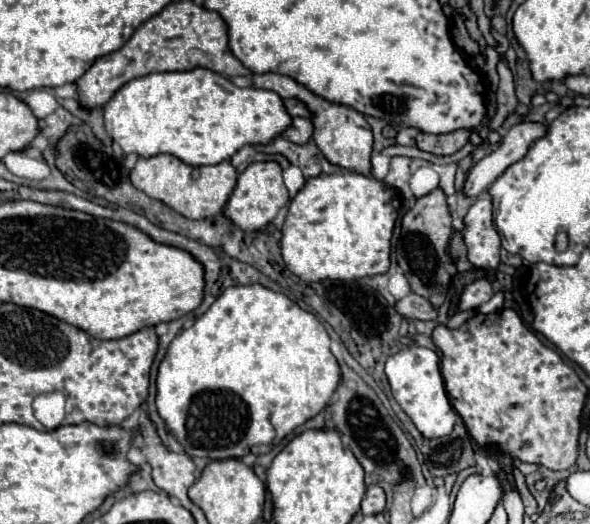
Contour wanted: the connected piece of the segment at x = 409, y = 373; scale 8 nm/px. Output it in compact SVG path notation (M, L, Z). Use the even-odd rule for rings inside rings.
M419 345L405 347L403 351L391 355L385 361L385 375L389 379L395 401L401 405L401 409L409 415L409 419L425 437L445 437L453 431L453 425L459 415L449 403L439 369L439 355L433 349Z

